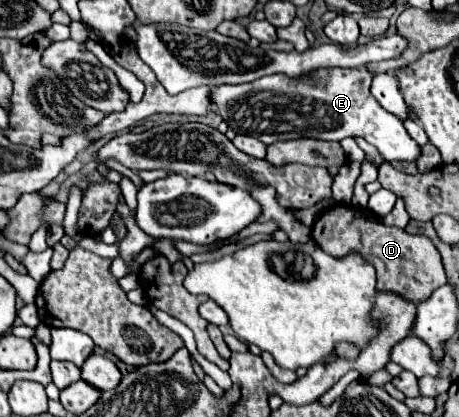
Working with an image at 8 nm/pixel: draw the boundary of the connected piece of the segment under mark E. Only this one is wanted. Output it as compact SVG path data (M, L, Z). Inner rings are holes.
M319 67L299 75L297 81L275 73L243 85L219 85L211 89L209 99L229 129L237 135L253 135L265 145L289 139L363 137L379 149L385 161L417 161L419 145L411 141L403 121L385 111L371 95L371 79L373 75L365 67Z

